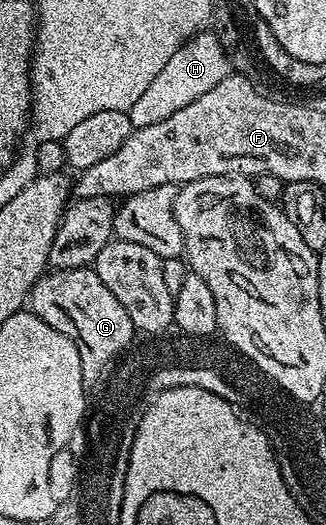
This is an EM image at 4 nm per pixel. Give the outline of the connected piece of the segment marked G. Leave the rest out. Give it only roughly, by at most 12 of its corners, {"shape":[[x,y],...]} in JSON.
{"shape":[[90,267],[43,273],[28,305],[58,325],[68,311],[86,341],[82,381],[132,335],[116,295]]}

